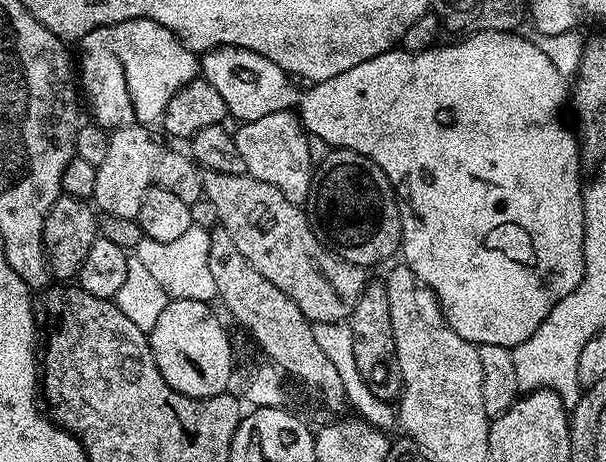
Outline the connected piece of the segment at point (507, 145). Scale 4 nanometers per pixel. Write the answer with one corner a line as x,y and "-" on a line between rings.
513,31
513,32
472,32
472,33
470,33
470,34
467,34
467,35
464,35
464,36
463,36
463,37
462,37
462,38
459,38
459,39
456,39
456,40
459,40
459,41
457,41
457,42
456,42
456,44
446,44
446,42
443,42
443,43
440,43
440,44
439,44
439,45
438,45
438,46
436,46
436,47
433,47
433,48
426,48
426,49
425,49
425,50
421,50
421,51
420,51
420,52
404,52
404,51
402,51
402,50
392,50
392,51
390,51
390,52
386,52
386,53
385,53
385,54
377,54
377,58
369,58
369,59
368,59
368,60
366,60
366,61
365,61
365,62
361,62
361,66
353,66
353,70
345,70
345,74
337,74
337,78
329,78
329,79
328,79
328,80
317,80
317,81
314,81
314,83
312,83
312,84
311,84
311,85
310,85
310,86
307,86
307,87
304,87
304,88
307,88
307,89
305,89
305,90
304,90
304,92
303,92
303,93
299,93
299,88
298,88
298,86
299,86
299,87
300,87
300,85
299,85
299,84
298,84
298,83
296,83
296,81
295,81
295,80
294,80
294,79
292,79
292,77
290,77
290,76
288,76
288,75
287,75
287,72
286,72
286,71
285,71
285,70
281,70
281,66
277,66
277,62
269,62
269,58
265,58
265,54
257,54
257,53
256,53
256,52
254,52
254,51
253,51
253,50
245,50
245,49
244,49
244,48
234,48
234,47
233,47
233,46
225,46
225,47
224,47
224,48
211,48
211,49
210,49
210,50
208,50
208,51
207,51
207,52
205,52
205,53
202,53
202,56
201,56
201,60
203,60
203,72
201,72
201,76
202,76
202,79
205,79
205,80
207,80
207,81
208,81
208,82
209,82
209,86
213,86
213,90
217,90
217,94
221,94
221,98
222,98
222,99
223,99
223,101
225,101
225,106
226,106
226,107
227,107
227,110
228,110
228,113
230,113
230,115
231,115
231,116
232,116
232,117
234,117
234,116
236,116
236,118
237,118
237,119
236,119
236,121
239,121
239,122
242,122
242,121
244,121
244,120
256,120
256,119
257,119
257,118
265,118
265,114
277,114
277,113
278,113
278,112
289,112
289,111
292,111
292,110
295,110
295,109
297,109
297,115
298,115
298,117
299,117
299,119
300,119
300,120
302,120
302,121
303,121
303,127
304,127
304,128
306,128
306,129
307,129
307,131
308,131
308,133
310,133
310,135
312,135
312,136
316,136
316,137
317,137
317,138
321,138
321,139
322,139
322,140
324,140
324,141
325,141
325,142
326,142
326,143
327,143
327,145
328,145
328,146
330,146
330,147
331,147
331,149
333,149
333,148
344,148
344,149
345,149
345,150
353,150
353,151
354,151
354,152
356,152
356,153
357,153
357,154
361,154
361,155
362,155
362,156
364,156
364,157
365,157
365,158
369,158
369,159
370,159
370,160
372,160
372,161
373,161
373,162
377,162
377,166
381,166
381,170
385,170
385,174
386,174
386,175
387,175
387,177
388,177
388,178
389,178
389,182
390,182
390,183
391,183
391,185
393,185
393,187
394,187
394,188
395,188
395,198
396,198
396,200
398,200
398,202
399,202
399,213
400,213
400,214
401,214
401,222
402,222
402,223
403,223
403,242
402,242
402,245
401,245
401,260
402,260
402,263
404,263
404,264
407,264
407,265
409,265
409,267
410,267
410,268
411,268
411,269
412,269
412,270
413,270
413,274
417,274
417,278
418,278
418,279
419,279
419,283
421,283
421,284
423,284
423,285
424,285
424,286
426,286
426,288
429,288
429,289
431,289
431,292
432,292
432,293
433,293
433,295
435,295
435,297
436,297
436,298
437,298
437,302
438,302
438,303
439,303
439,305
440,305
440,306
441,306
441,310
442,310
442,311
443,311
443,317
445,317
445,318
446,318
446,319
447,319
447,324
448,324
448,326
449,326
449,327
450,327
450,328
452,328
452,329
453,329
453,330
457,330
457,334
461,334
461,338
465,338
465,339
466,339
466,340
467,340
467,341
468,341
468,342
470,342
470,344
473,344
473,345
476,345
476,346
478,346
478,345
480,345
480,344
488,344
488,345
489,345
489,346
505,346
505,347
506,347
506,348
509,348
509,349
512,349
512,348
516,348
516,347
517,347
517,345
519,345
519,344
520,344
520,343
521,343
521,342
525,342
525,338
529,338
529,334
533,334
533,330
537,330
537,326
541,326
541,322
545,322
545,318
546,318
546,317
547,317
547,315
548,315
548,314
549,314
549,310
553,310
553,306
557,306
557,302
561,302
561,298
565,298
565,297
566,297
566,296
568,296
568,295
569,295
569,294
573,294
573,290
577,290
577,286
578,286
578,285
579,285
579,283
580,283
580,282
581,282
581,278
582,278
582,277
583,277
583,271
584,271
584,270
585,270
585,250
584,250
584,249
583,249
583,247
584,247
584,246
585,246
585,226
584,226
584,225
583,225
583,190
584,190
584,187
585,187
585,184
584,184
584,181
582,181
582,182
581,182
581,181
579,181
579,164
580,164
580,165
581,165
581,157
580,157
580,154
579,154
579,141
578,141
578,139
577,139
577,136
576,136
576,133
575,133
575,132
574,132
574,131
572,131
572,129
571,129
571,132
570,132
570,130
569,130
569,129
567,129
567,128
566,128
566,126
565,126
565,125
563,125
563,116
562,116
562,114
561,114
561,113
559,113
559,111
561,111
561,110
562,110
562,108
563,108
563,104
564,104
564,108
565,108
565,101
566,101
566,100
567,100
567,99
568,99
568,96
569,96
569,84
568,84
568,81
567,81
567,80
566,80
566,79
565,79
565,78
564,78
564,77
563,77
563,76
562,76
562,75
561,75
561,74
557,74
557,66
553,66
553,62
549,62
549,58
548,58
548,56
546,56
546,55
545,55
545,54
541,54
541,50
537,50
537,46
536,46
536,45
535,45
535,42
534,42
534,39
531,39
531,38
528,38
528,37
527,37
527,40
526,40
526,38
525,38
525,37
523,37
523,36
519,36
519,35
520,35
520,33
519,33
519,32
518,32
518,31

